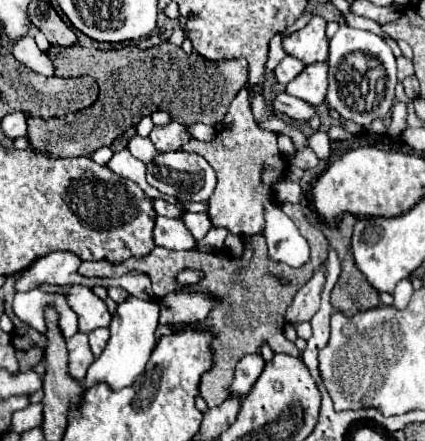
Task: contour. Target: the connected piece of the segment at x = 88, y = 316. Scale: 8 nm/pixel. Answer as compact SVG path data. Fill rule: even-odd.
M54 286L54 292L68 294L68 302L72 308L78 308L78 328L88 334L100 326L110 324L110 312L106 304L84 286Z

